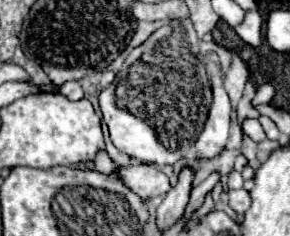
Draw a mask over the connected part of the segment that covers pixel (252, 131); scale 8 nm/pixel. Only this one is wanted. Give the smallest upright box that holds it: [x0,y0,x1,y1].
[242,119,266,143]

